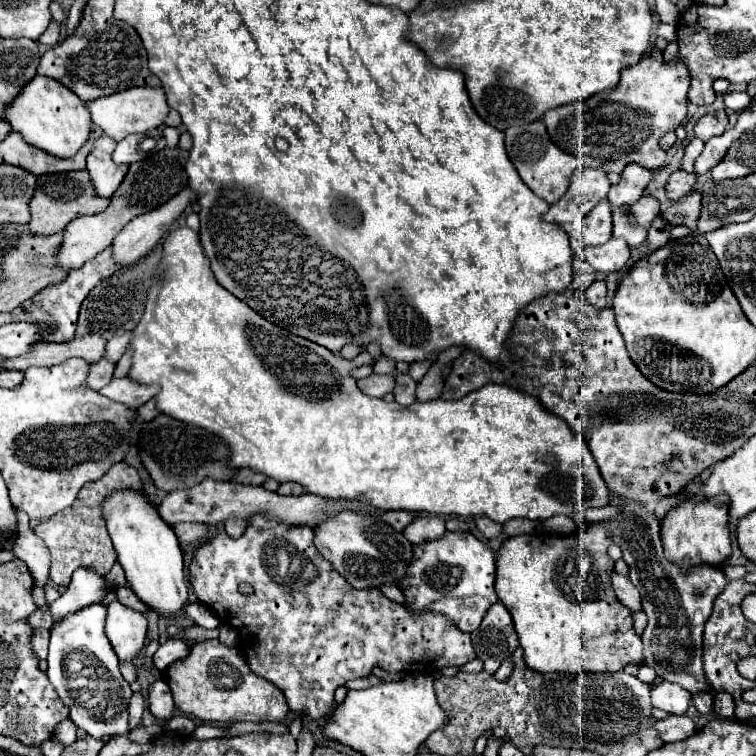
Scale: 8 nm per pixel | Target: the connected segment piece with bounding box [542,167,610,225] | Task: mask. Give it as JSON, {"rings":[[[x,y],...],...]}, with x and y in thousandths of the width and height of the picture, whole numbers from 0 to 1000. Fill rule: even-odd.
{"rings":[[[765,224],[757,234],[754,250],[738,269],[728,271],[725,282],[720,282],[717,290],[741,298],[767,284],[778,284],[796,263],[802,263],[804,250],[807,239],[796,224]]]}

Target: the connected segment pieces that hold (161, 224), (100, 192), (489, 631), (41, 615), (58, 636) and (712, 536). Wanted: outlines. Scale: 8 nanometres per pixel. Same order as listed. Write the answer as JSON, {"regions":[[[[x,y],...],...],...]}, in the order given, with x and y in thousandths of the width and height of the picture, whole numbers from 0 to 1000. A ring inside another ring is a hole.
{"regions":[[[[251,250],[238,253],[217,269],[214,274],[206,274],[198,282],[190,282],[172,292],[148,319],[148,343],[159,351],[177,351],[185,340],[190,340],[222,306],[222,300],[230,295],[230,290],[246,276],[251,266],[259,266],[259,258]]],[[[132,179],[124,187],[124,197],[116,205],[116,218],[114,226],[119,231],[119,239],[124,245],[124,255],[130,261],[146,261],[156,245],[161,242],[169,221],[167,218],[153,218],[148,213],[148,200],[153,194],[153,187],[146,184],[143,179]]],[[[661,795],[643,808],[635,829],[624,837],[624,851],[632,872],[640,874],[640,888],[646,890],[653,890],[664,874],[677,869],[685,856],[685,843],[677,816]]],[[[50,803],[45,811],[40,811],[40,816],[34,816],[34,824],[40,824],[42,832],[66,832],[69,829],[63,806],[58,806],[58,803]]],[[[124,798],[71,827],[66,835],[61,888],[77,922],[90,935],[95,956],[127,978],[169,970],[169,933],[177,917],[169,901],[161,896],[156,885],[156,869],[140,843],[140,813],[140,800]]],[[[929,652],[913,655],[905,660],[897,671],[881,679],[881,684],[873,692],[873,708],[881,729],[881,739],[892,742],[902,750],[902,755],[910,755],[913,750],[921,750],[926,745],[950,747],[966,734],[966,657],[963,655],[947,655],[937,657]]]]}

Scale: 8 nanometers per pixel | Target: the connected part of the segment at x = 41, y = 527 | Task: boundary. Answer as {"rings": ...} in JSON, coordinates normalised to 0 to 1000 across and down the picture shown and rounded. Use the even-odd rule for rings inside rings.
{"rings":[[[161,610],[161,612],[153,612],[135,634],[114,639],[93,671],[87,671],[85,676],[77,676],[66,687],[58,687],[45,697],[45,705],[66,726],[66,739],[69,739],[66,771],[71,776],[90,776],[95,758],[106,750],[122,753],[130,761],[140,761],[148,753],[148,747],[153,745],[153,731],[140,702],[140,689],[135,687],[135,665],[138,660],[146,657],[146,652],[164,649],[164,647],[190,652],[188,636],[180,620]]]}

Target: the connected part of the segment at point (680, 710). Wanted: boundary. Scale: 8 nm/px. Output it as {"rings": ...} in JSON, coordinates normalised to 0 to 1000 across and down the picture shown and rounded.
{"rings":[[[870,903],[862,911],[862,935],[881,940],[884,946],[907,946],[913,935],[913,917],[894,903]]]}

